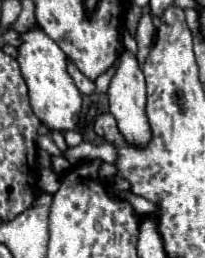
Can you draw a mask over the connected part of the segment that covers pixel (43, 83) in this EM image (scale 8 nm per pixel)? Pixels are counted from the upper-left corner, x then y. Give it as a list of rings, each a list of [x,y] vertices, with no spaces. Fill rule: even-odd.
[[[41,27],[27,29],[25,33],[19,33],[19,37],[21,37],[21,45],[17,47],[17,63],[21,67],[21,75],[29,89],[29,101],[31,101],[33,113],[49,129],[55,129],[55,131],[75,129],[81,117],[83,97],[77,85],[73,83],[71,75],[67,73],[67,55],[51,37],[45,35]]]

